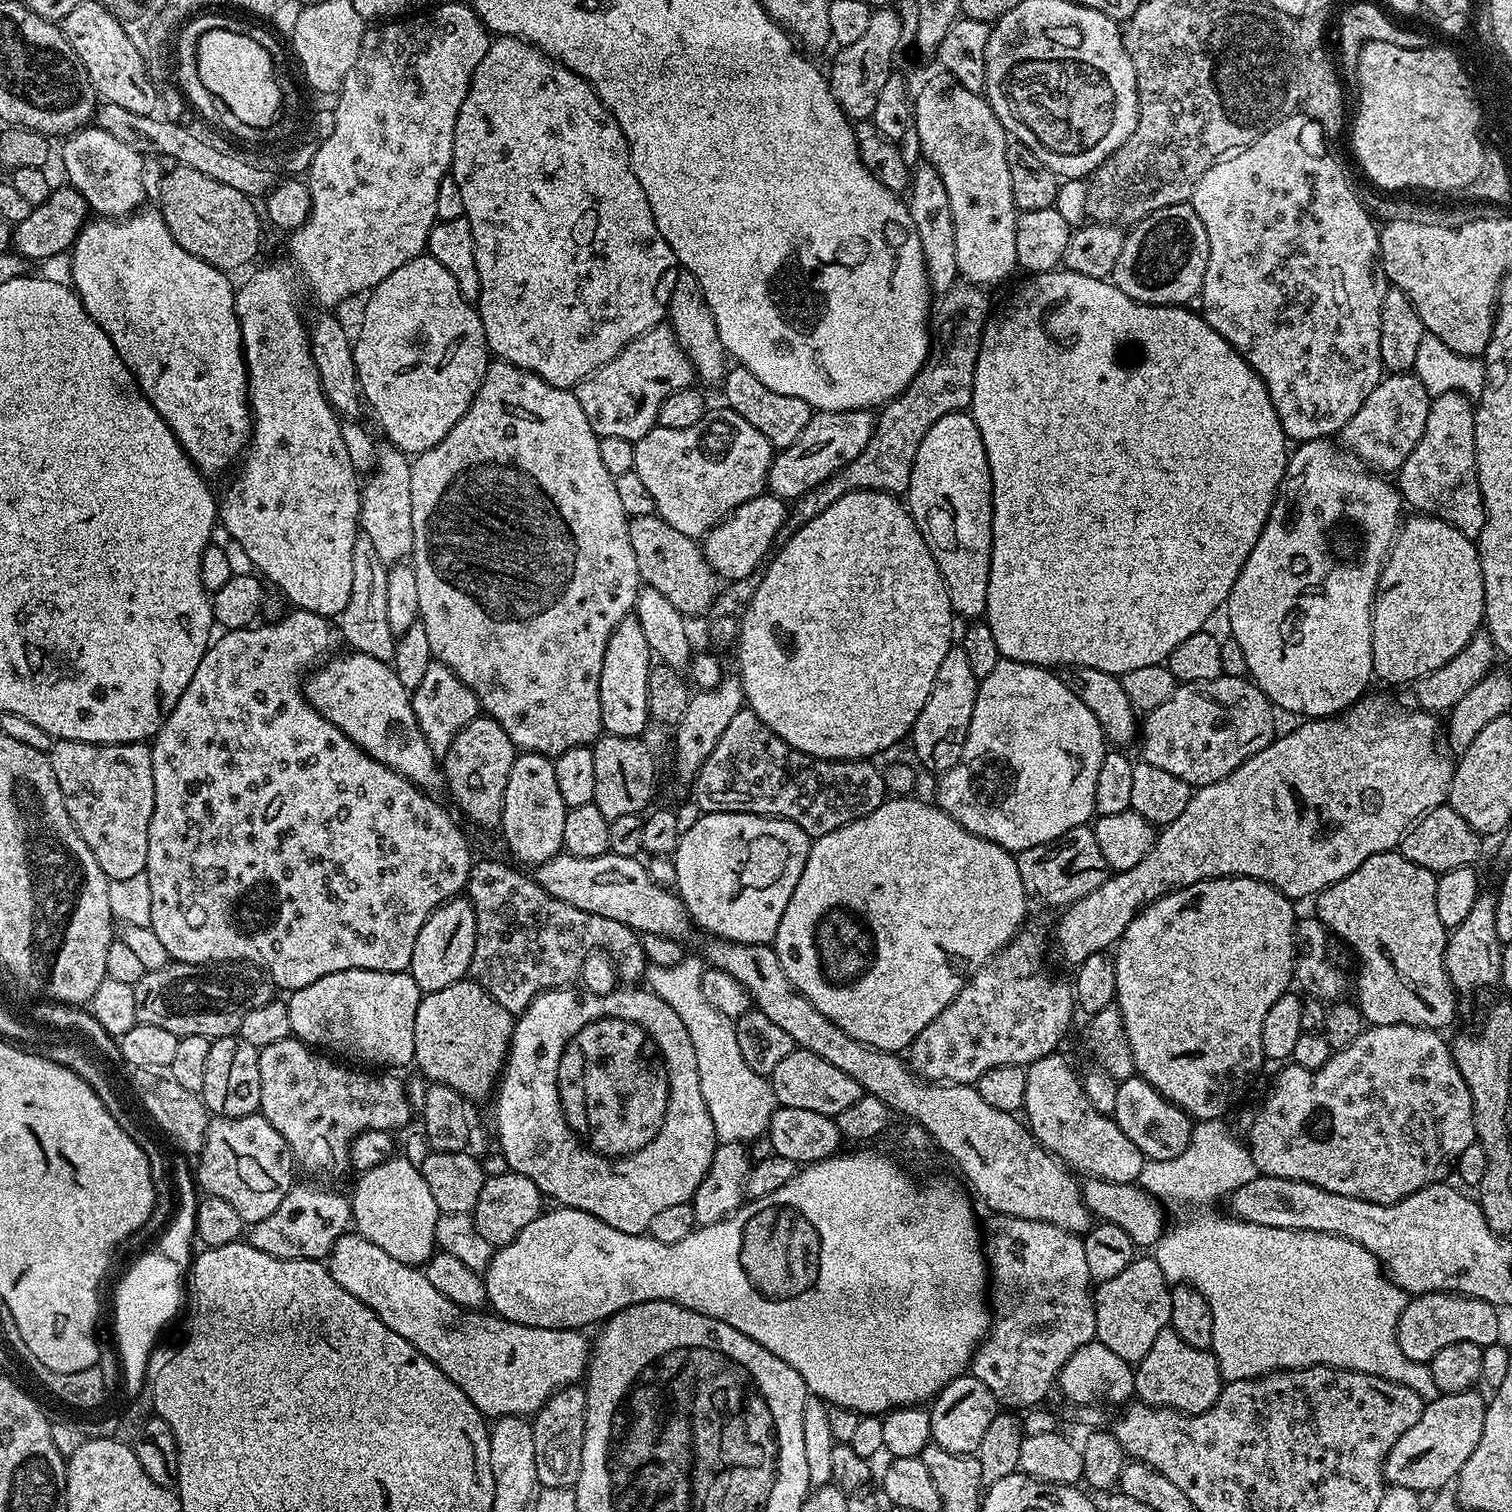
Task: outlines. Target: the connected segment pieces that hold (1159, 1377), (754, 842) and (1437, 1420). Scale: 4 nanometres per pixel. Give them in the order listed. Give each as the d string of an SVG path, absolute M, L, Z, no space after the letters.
M1165 1330L1154 1338L1154 1346L1150 1346L1146 1358L1135 1365L1134 1371L1135 1395L1143 1403L1153 1404L1156 1408L1172 1408L1188 1416L1197 1416L1210 1410L1220 1396L1222 1377L1215 1356L1209 1349L1186 1346L1186 1342L1171 1330Z
M705 812L697 815L692 825L683 829L680 844L676 847L674 861L677 868L675 891L688 911L689 921L700 928L705 928L709 937L728 940L731 944L772 944L776 938L778 922L782 922L782 914L786 914L786 902L790 902L790 894L794 894L794 886L798 886L798 878L802 878L802 870L806 866L806 858L810 847L810 837L789 820L780 820L777 816L755 816L745 812Z
M1476 1390L1446 1392L1436 1400L1427 1401L1422 1418L1418 1418L1418 1422L1414 1422L1398 1442L1394 1442L1390 1454L1384 1459L1385 1481L1420 1493L1438 1490L1455 1480L1482 1438L1488 1406L1485 1397L1478 1393Z

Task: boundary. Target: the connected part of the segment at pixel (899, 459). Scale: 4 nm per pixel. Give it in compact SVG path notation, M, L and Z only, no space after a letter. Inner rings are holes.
M958 282L954 286L950 286L950 290L939 293L934 304L935 339L931 341L928 360L924 363L924 367L910 382L907 392L883 405L876 421L876 429L872 431L870 442L866 442L866 450L862 450L862 454L858 454L858 458L854 458L854 462L842 466L833 476L826 478L818 486L806 490L806 494L802 494L795 500L786 521L789 529L801 528L806 522L810 522L810 518L822 514L822 510L826 510L826 506L834 506L834 502L838 502L838 498L842 498L842 494L850 494L858 490L878 490L893 494L907 493L910 486L910 474L914 470L914 457L918 454L918 446L922 446L922 438L926 438L926 430L930 430L930 426L934 426L934 422L938 422L938 418L942 418L946 414L971 409L972 395L974 394L974 370L978 366L982 334L988 325L990 315L988 296L984 292L987 291L983 287L967 282Z

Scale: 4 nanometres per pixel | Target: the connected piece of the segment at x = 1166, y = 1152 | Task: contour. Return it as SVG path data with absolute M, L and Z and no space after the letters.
M1134 1074L1130 1078L1119 1081L1118 1099L1112 1111L1117 1126L1138 1146L1138 1150L1148 1160L1165 1160L1166 1158L1178 1158L1182 1150L1192 1137L1193 1119L1188 1113L1183 1112L1177 1104L1171 1104L1164 1095L1150 1082L1143 1080L1139 1074Z

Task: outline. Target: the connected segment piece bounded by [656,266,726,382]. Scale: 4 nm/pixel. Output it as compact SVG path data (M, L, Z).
M673 266L662 274L660 285L656 291L666 305L667 323L676 331L682 350L688 355L688 361L697 377L702 381L723 381L726 371L726 353L718 338L718 326L714 322L714 314L710 314L710 306L702 294L702 286L698 286L698 278L690 274L690 270Z

